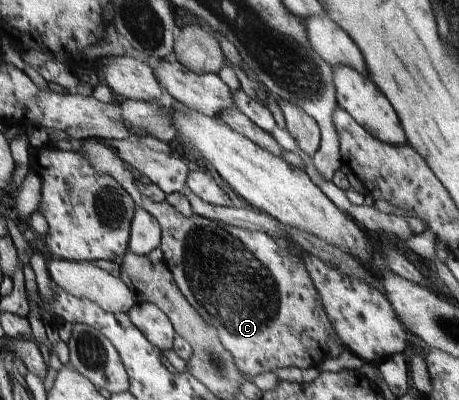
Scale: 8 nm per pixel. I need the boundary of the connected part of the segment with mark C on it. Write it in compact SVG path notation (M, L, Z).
M82 139L80 152L104 175L114 176L126 189L139 207L148 210L162 226L164 262L172 270L185 298L189 299L202 318L219 331L224 345L233 353L237 366L248 379L263 372L294 366L318 367L330 356L329 339L340 342L332 325L320 292L303 258L281 248L272 236L263 231L252 231L228 225L204 216L185 216L169 201L156 203L149 195L137 188L137 174L125 166L125 161L105 146L103 139Z

